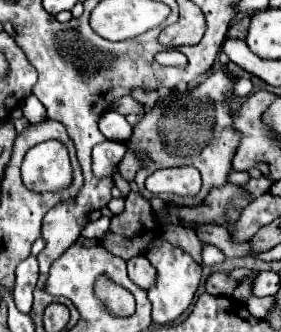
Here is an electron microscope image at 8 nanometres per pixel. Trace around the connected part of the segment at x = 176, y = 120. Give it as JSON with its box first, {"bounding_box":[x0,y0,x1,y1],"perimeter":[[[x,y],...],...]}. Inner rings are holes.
{"bounding_box":[128,72,240,204],"perimeter":[[[226,72],[210,74],[202,84],[188,92],[172,92],[156,102],[154,108],[146,110],[140,122],[132,130],[128,146],[140,146],[140,152],[146,154],[144,166],[136,172],[136,186],[146,198],[144,180],[150,174],[150,168],[168,168],[174,164],[190,164],[202,174],[202,190],[192,200],[180,200],[182,204],[198,204],[204,200],[210,188],[226,184],[226,178],[232,170],[232,156],[240,144],[240,134],[232,126],[230,104],[234,100],[234,78],[228,78]],[[154,144],[156,152],[154,152]]]}

